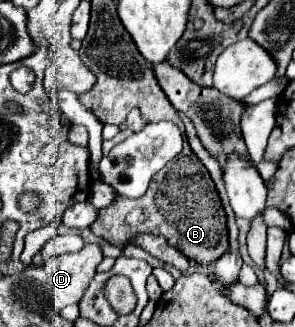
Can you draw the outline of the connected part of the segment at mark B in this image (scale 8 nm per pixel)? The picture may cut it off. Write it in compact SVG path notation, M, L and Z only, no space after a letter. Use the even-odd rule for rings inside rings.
M187 140L183 146L183 152L177 156L175 162L185 162L185 184L163 184L169 168L159 170L153 176L153 180L159 186L149 186L149 190L137 200L117 196L117 202L113 206L99 210L99 218L91 226L91 232L99 238L105 238L113 246L129 244L131 238L139 232L161 234L169 240L171 246L175 246L187 258L193 258L203 266L215 262L221 254L225 254L225 250L229 248L225 210L223 210L217 190L209 178L209 172L205 170L205 166L201 166L197 156L189 148ZM181 188L183 188L183 196L181 196Z

